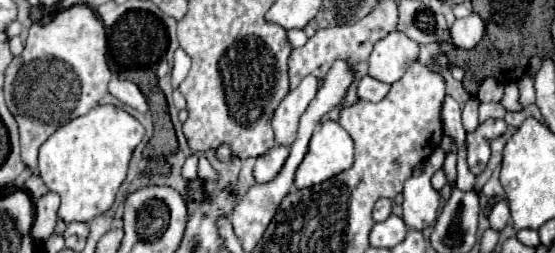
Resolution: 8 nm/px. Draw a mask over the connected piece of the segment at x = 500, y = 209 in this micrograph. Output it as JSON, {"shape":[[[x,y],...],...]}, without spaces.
{"shape":[[[505,200],[497,202],[489,214],[489,222],[493,230],[503,230],[503,226],[509,222],[509,204]]]}

